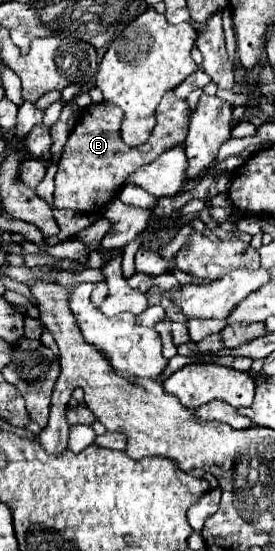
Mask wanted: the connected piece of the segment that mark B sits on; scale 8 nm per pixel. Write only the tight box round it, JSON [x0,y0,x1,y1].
[54,92,190,212]

